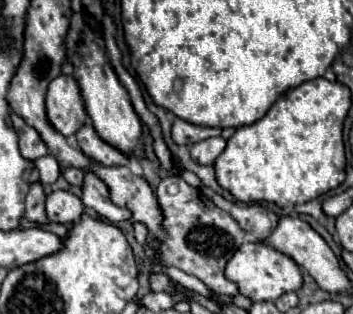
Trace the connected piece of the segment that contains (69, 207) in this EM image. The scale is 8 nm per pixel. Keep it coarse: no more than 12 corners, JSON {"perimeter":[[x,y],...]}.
{"perimeter":[[70,191],[46,197],[46,215],[72,223],[84,213],[80,197]]}

